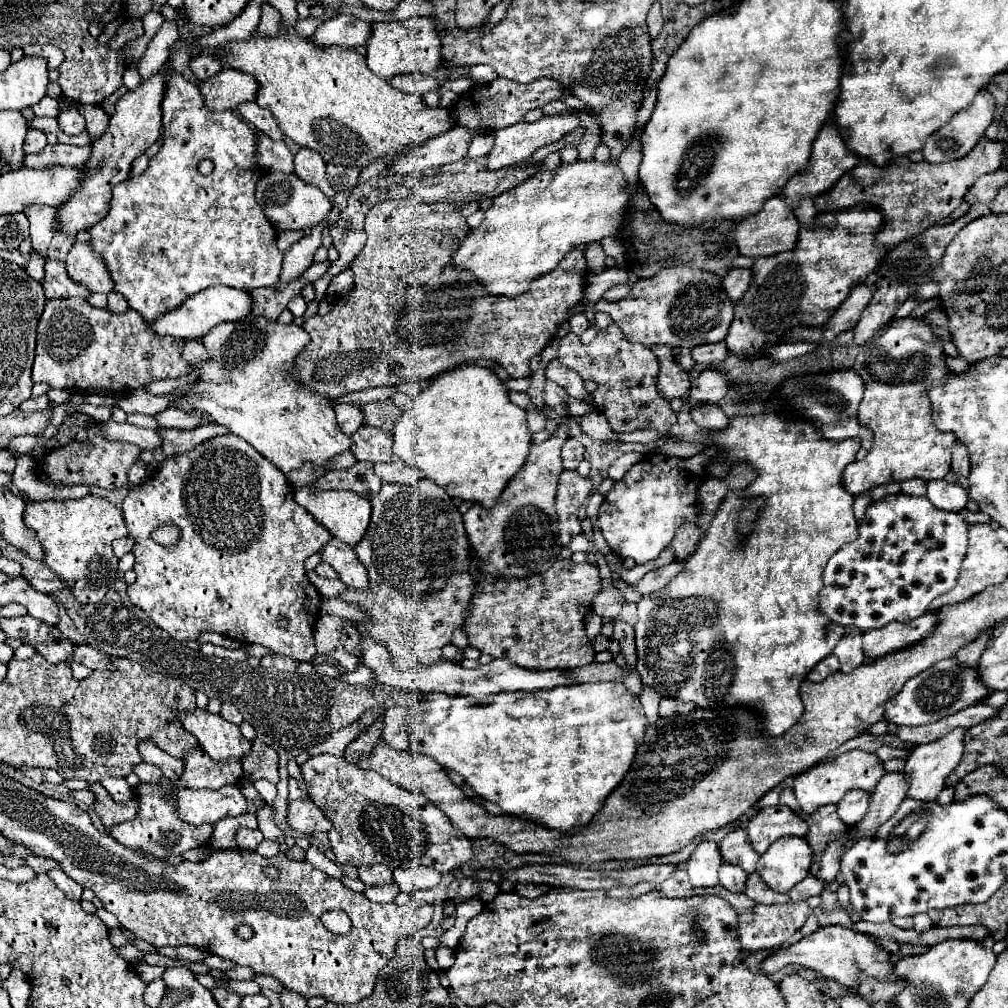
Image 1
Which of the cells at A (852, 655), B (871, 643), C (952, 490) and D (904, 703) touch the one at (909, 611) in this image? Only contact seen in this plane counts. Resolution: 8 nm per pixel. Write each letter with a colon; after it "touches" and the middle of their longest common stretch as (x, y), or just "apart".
A: touches (855, 627)
B: touches (896, 622)
C: touches (937, 506)
D: apart

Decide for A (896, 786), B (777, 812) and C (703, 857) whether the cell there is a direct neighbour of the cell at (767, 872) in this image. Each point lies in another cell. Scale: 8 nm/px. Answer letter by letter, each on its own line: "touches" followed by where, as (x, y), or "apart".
A: apart
B: touches (779, 838)
C: apart

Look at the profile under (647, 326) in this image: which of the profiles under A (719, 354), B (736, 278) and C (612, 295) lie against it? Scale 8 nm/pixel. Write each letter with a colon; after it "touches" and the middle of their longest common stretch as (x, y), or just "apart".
A: touches (706, 343)
B: touches (726, 291)
C: touches (618, 300)

